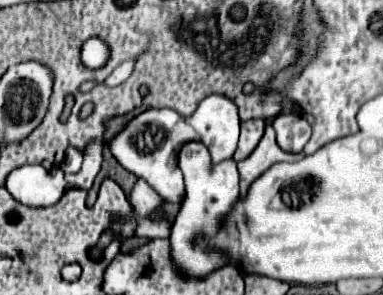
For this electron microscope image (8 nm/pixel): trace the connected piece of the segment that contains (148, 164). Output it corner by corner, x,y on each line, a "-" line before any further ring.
148,109
128,121
124,129
110,139
108,147
126,171
144,179
164,201
180,203
184,199
184,179
176,163
180,147
188,141
198,141
196,131
190,127
190,117
184,117
182,121
182,117
172,109

